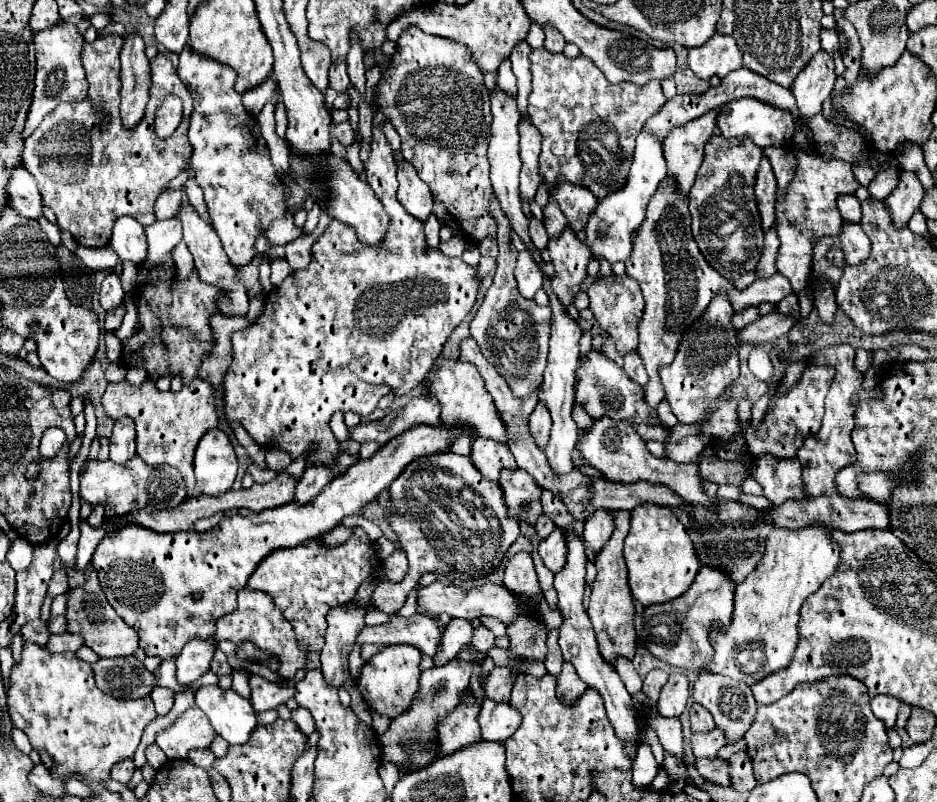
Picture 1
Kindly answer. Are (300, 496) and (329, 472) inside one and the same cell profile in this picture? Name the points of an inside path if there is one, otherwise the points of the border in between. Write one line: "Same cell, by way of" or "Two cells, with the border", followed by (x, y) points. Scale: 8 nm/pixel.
Same cell, by way of (304, 495)

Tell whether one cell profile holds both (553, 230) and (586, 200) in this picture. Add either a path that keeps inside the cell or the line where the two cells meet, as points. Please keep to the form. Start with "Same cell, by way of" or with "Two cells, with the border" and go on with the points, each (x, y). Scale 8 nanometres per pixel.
Two cells, with the border (550, 198), (553, 198), (559, 204), (559, 207), (561, 208), (561, 211), (563, 212), (565, 219), (567, 220), (568, 226)

